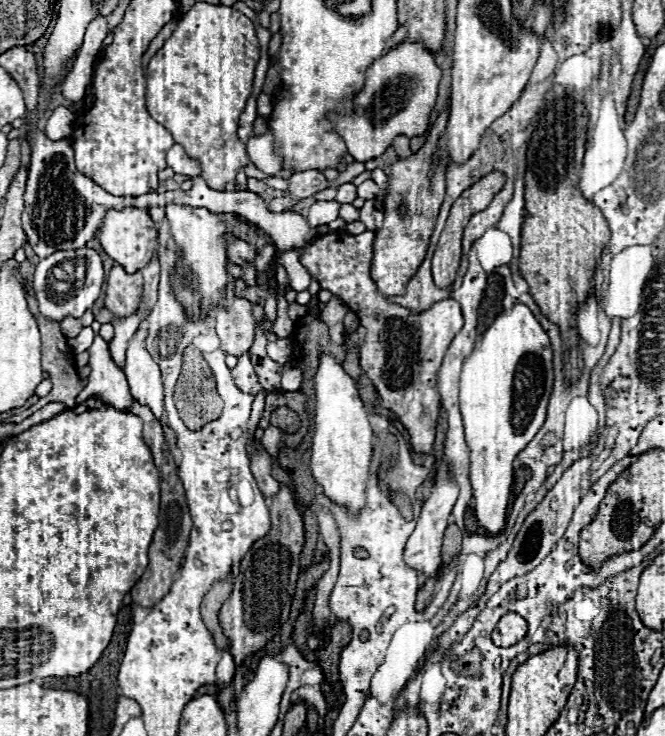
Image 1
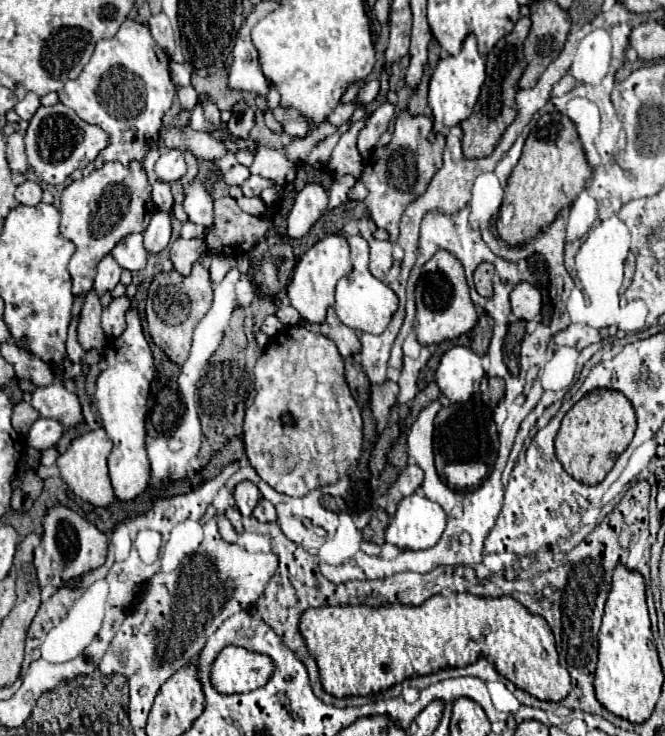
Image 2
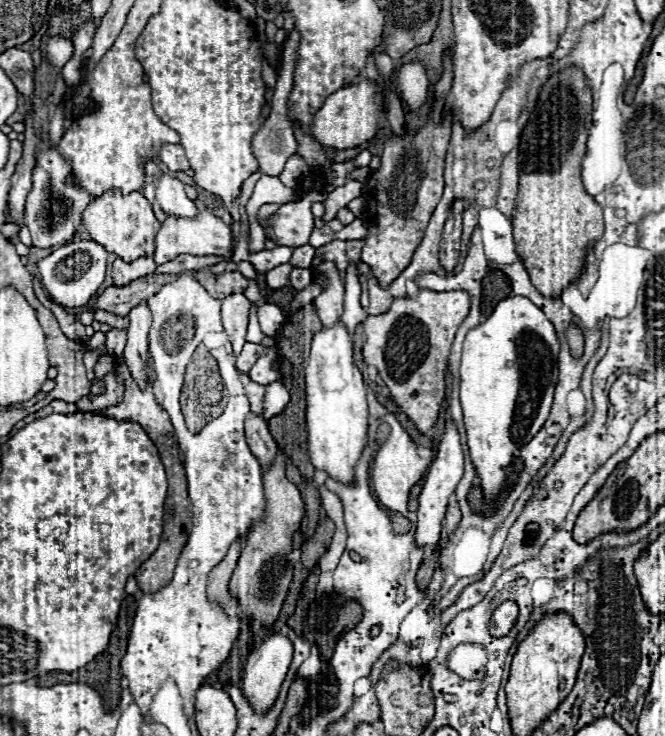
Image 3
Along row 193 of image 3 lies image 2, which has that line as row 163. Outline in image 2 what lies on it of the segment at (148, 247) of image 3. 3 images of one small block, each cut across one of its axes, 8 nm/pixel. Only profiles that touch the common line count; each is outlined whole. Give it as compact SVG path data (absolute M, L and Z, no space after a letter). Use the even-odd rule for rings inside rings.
M108 162L102 168L94 170L90 176L74 180L70 186L64 188L60 196L60 232L76 246L76 252L70 260L74 296L86 296L92 290L92 274L104 254L112 252L112 248L124 236L146 230L150 214L156 210L150 192L152 188L140 162L132 162L130 166Z

